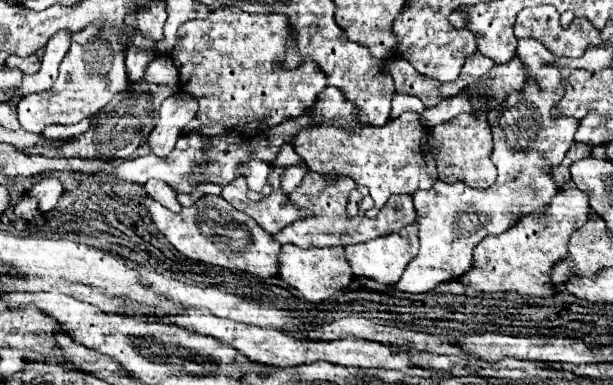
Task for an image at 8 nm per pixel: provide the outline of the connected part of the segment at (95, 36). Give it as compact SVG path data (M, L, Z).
M95 25L73 32L71 48L59 66L59 78L49 94L29 94L17 104L21 126L29 132L41 132L49 124L75 124L83 118L95 116L103 106L111 102L113 96L121 94L129 86L121 34L123 30L117 26L105 28Z

